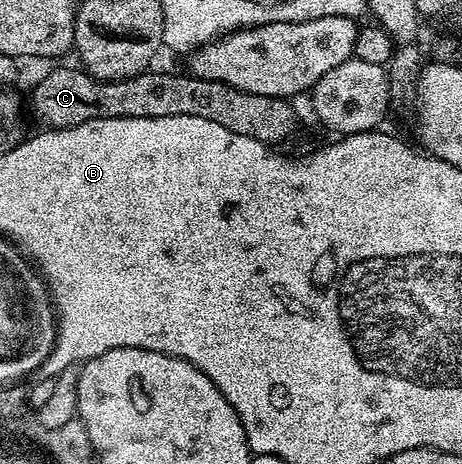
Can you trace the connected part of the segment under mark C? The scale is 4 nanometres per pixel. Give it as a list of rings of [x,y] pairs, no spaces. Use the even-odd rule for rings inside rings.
[[[58,66],[39,80],[34,95],[28,98],[28,110],[42,125],[39,127],[50,130],[69,130],[71,126],[105,118],[196,116],[200,120],[212,120],[212,124],[220,124],[220,128],[228,128],[228,132],[267,144],[278,144],[274,142],[292,137],[298,126],[287,99],[249,94],[223,82],[196,78],[189,72],[161,74],[153,70],[123,78],[120,82],[100,82],[81,68]]]

